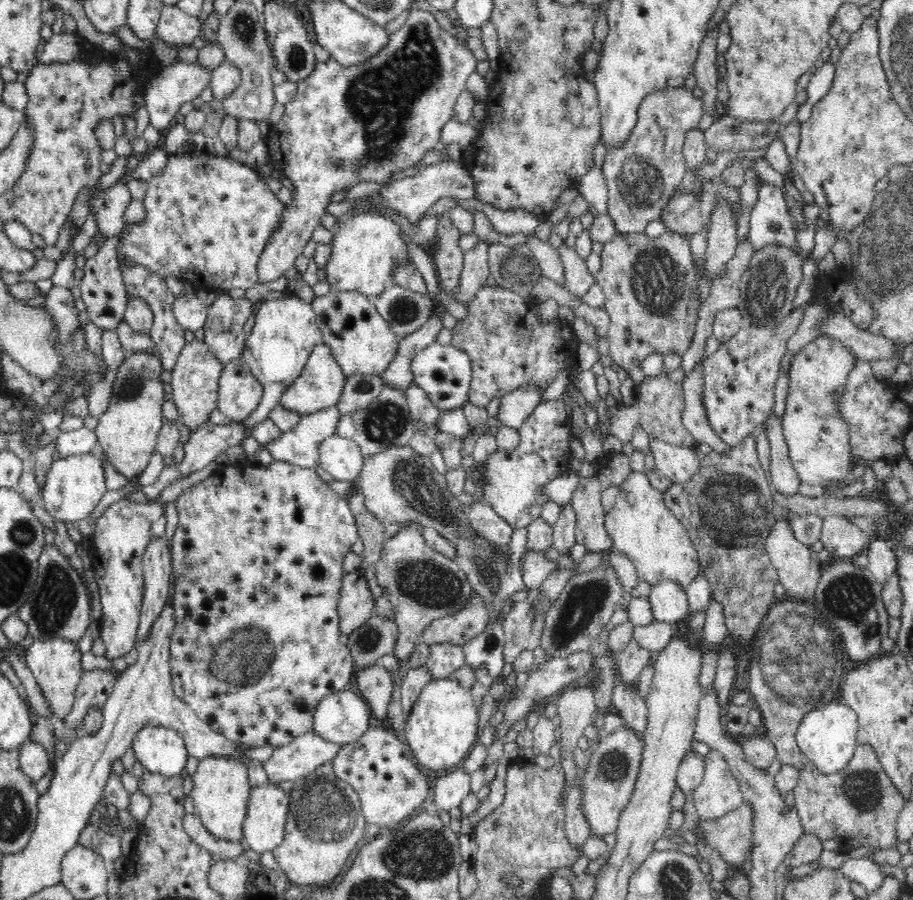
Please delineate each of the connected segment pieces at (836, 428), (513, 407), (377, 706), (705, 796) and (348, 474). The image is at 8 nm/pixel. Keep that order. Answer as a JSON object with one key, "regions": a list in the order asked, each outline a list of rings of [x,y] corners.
{"regions":[[[[816,338],[794,355],[781,425],[790,461],[802,483],[828,484],[844,479],[853,470],[850,427],[839,414],[839,403],[845,396],[846,379],[856,364],[857,358],[846,346],[828,338]]],[[[523,385],[511,394],[501,398],[501,406],[498,412],[499,424],[510,428],[520,428],[525,418],[532,415],[536,406],[543,402],[545,390],[537,390],[536,386]]],[[[382,665],[366,666],[356,674],[359,694],[364,698],[371,710],[371,714],[378,718],[386,719],[388,704],[392,700],[394,681],[390,671]]],[[[710,750],[703,757],[704,776],[693,790],[694,806],[702,821],[718,819],[745,802],[739,782],[734,778],[728,763],[719,751]]],[[[334,433],[320,442],[321,467],[335,480],[357,483],[365,456],[358,443]]]]}

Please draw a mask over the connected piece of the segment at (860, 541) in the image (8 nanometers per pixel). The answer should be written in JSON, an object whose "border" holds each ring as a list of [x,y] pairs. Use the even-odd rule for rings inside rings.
{"border":[[[842,515],[823,518],[821,541],[836,558],[849,559],[864,551],[871,542],[867,534]]]}

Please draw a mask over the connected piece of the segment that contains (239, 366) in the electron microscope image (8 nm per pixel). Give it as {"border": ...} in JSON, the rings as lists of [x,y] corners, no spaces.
{"border":[[[242,357],[225,364],[219,378],[217,408],[233,421],[246,420],[264,395],[260,381],[253,377]]]}

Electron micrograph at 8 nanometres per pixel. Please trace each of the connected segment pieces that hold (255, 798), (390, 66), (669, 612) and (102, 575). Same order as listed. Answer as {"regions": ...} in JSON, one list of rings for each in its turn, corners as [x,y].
{"regions":[[[[276,783],[250,788],[243,841],[262,855],[273,852],[283,841],[290,806],[289,794]]],[[[413,6],[408,10],[406,21],[402,27],[389,35],[387,45],[384,46],[380,52],[371,56],[367,61],[346,67],[340,65],[340,63],[331,56],[327,61],[317,62],[315,64],[315,69],[312,71],[312,74],[297,84],[295,97],[290,101],[290,104],[285,104],[282,118],[272,127],[272,135],[278,136],[278,140],[280,141],[284,176],[293,182],[295,193],[292,194],[293,203],[283,210],[281,225],[272,232],[272,238],[268,238],[268,244],[264,246],[264,252],[260,254],[260,260],[257,266],[260,284],[278,280],[284,275],[286,270],[294,267],[295,260],[302,254],[302,250],[304,250],[308,240],[311,239],[314,229],[321,224],[321,216],[327,212],[326,207],[328,207],[333,194],[344,191],[350,192],[352,187],[358,184],[358,182],[377,182],[378,184],[388,182],[392,174],[414,167],[420,163],[426,152],[434,149],[436,143],[440,141],[442,128],[454,117],[456,100],[458,100],[464,90],[467,90],[466,80],[468,80],[468,76],[470,76],[474,70],[477,70],[477,63],[478,61],[474,55],[472,55],[472,51],[468,49],[464,40],[452,37],[429,11]]],[[[662,579],[659,580],[656,584],[651,585],[648,599],[650,599],[650,605],[652,606],[654,621],[677,624],[684,618],[690,618],[688,612],[689,603],[688,597],[686,596],[686,589],[673,580]]],[[[120,499],[111,504],[102,515],[95,520],[95,528],[92,534],[92,554],[98,558],[96,568],[96,583],[102,602],[102,642],[106,644],[106,656],[112,661],[114,658],[128,654],[136,644],[136,632],[138,630],[141,607],[143,604],[143,556],[147,546],[154,536],[150,532],[150,526],[160,516],[164,516],[166,504],[152,503],[140,504],[140,502]]]]}

